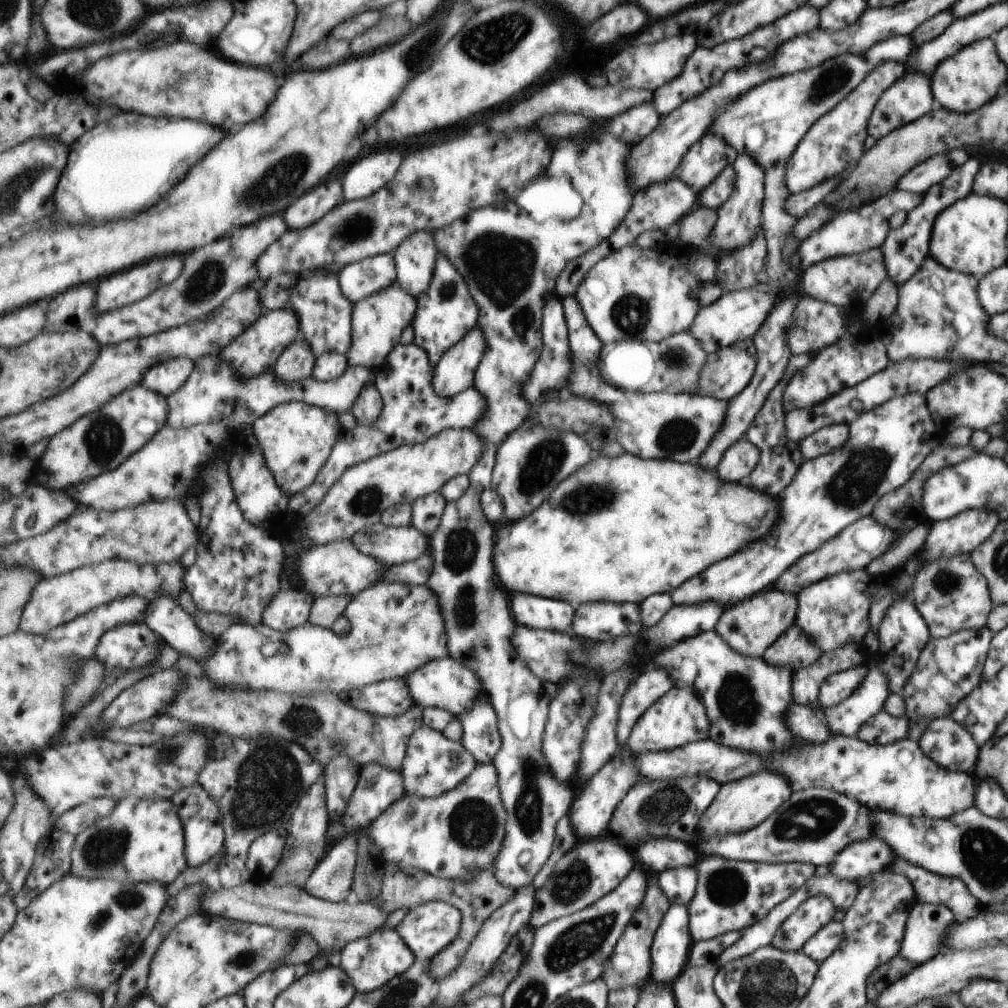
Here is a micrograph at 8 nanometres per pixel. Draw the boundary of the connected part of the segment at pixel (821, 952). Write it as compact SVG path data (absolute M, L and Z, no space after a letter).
M837 921L829 922L820 928L807 943L801 952L813 962L823 962L838 946L842 939L842 924Z

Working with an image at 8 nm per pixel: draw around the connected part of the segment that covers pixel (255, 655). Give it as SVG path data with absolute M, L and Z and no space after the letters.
M402 582L377 583L375 587L352 596L343 616L351 624L347 640L337 636L333 630L313 626L311 621L301 628L295 628L293 632L271 630L269 626L263 625L237 624L223 633L216 653L199 662L204 666L205 672L209 672L209 678L225 688L247 690L247 686L251 686L253 690L277 690L285 694L313 692L321 688L321 692L331 690L339 694L343 690L367 687L379 680L395 677L407 679L419 667L451 656L440 600L429 585L413 585L411 588L410 584Z

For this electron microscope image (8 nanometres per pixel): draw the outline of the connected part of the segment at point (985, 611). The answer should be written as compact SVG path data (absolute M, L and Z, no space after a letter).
M969 555L923 562L924 566L914 576L910 598L923 617L931 636L944 639L947 635L962 630L985 627L993 607L991 590L985 578L973 566Z

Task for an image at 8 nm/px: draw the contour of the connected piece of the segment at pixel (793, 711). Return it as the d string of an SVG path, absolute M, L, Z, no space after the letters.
M795 703L784 712L784 724L793 737L807 743L822 743L833 735L828 731L821 707L804 707Z

